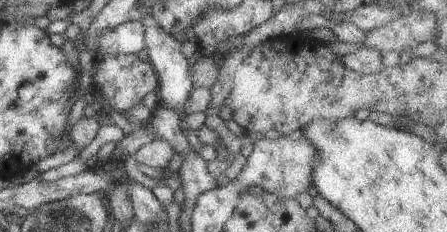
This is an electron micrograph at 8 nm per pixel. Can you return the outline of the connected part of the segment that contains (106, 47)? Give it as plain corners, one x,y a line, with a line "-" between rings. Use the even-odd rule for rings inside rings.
130,21
106,31
99,38
97,52
100,53
100,56
128,53
138,55
138,52
144,47
145,28
143,22

